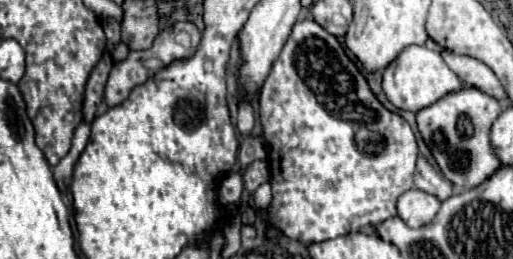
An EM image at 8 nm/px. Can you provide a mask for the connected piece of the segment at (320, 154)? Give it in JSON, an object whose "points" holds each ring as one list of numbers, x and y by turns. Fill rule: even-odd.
{"points":[[316,20,296,22,288,42,272,66,260,92,260,124,268,144,272,172,272,202,268,222,288,238,324,242,396,216,396,200,414,188,418,146,410,124,386,110,372,94,364,74,346,56,344,48]]}

